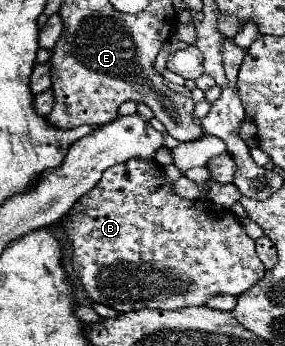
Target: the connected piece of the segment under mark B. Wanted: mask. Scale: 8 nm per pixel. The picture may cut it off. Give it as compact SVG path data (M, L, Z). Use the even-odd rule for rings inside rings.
M130 158L110 166L102 180L76 200L60 226L72 242L72 268L90 300L106 304L116 312L182 306L204 306L216 294L240 296L256 284L266 268L256 254L256 242L246 234L238 216L212 200L188 200L172 190L174 182L164 176L154 160Z

